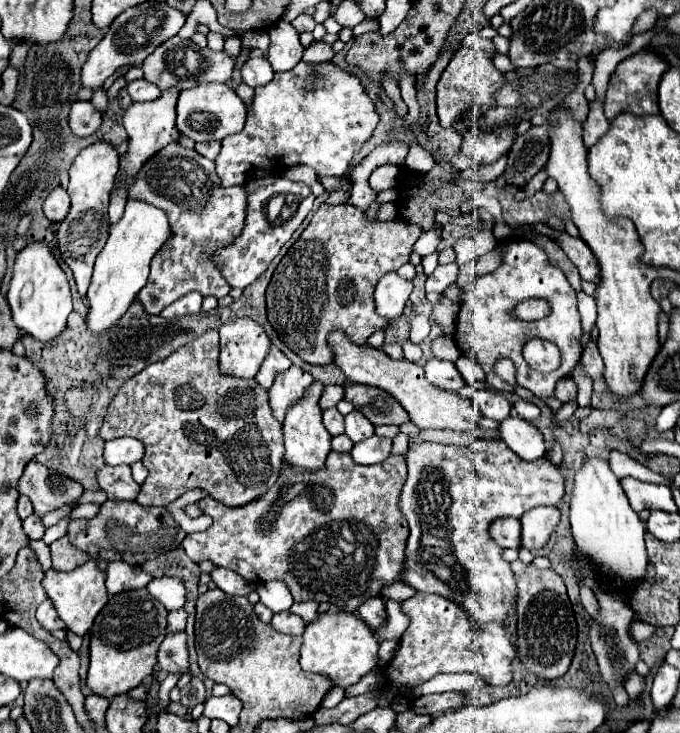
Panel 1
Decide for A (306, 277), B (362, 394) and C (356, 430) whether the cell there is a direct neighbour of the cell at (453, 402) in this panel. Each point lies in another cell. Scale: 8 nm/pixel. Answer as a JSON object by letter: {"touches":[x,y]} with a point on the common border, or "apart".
{"A":{"touches":[345,336]},"B":{"touches":[385,392]},"C":"apart"}

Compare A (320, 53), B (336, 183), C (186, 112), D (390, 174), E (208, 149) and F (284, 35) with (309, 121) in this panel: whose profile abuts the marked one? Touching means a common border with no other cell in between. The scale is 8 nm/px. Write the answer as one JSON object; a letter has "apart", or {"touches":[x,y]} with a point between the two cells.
{"A":{"touches":[315,63]},"B":{"touches":[328,175]},"C":{"touches":[241,129]},"D":"apart","E":{"touches":[219,151]},"F":{"touches":[290,68]}}

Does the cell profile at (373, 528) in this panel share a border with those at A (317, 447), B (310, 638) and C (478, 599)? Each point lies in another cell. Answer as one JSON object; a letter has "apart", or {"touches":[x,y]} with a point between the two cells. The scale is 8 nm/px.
{"A":{"touches":[307,469]},"B":{"touches":[347,610]},"C":{"touches":[404,517]}}

